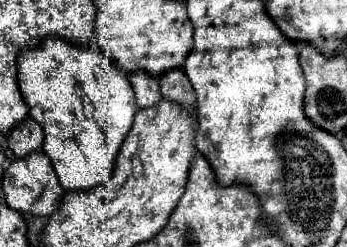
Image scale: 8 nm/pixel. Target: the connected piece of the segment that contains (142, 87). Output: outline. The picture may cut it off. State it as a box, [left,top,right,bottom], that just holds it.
[129,71,161,107]

